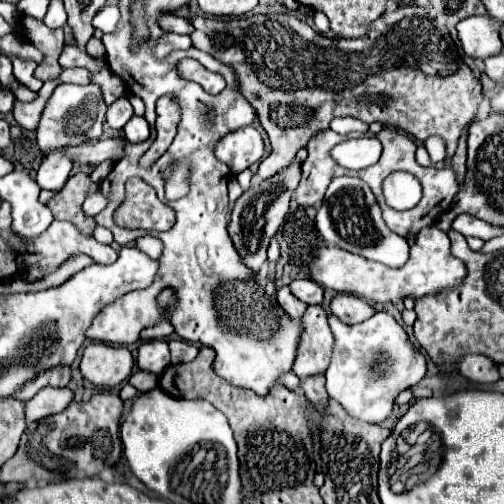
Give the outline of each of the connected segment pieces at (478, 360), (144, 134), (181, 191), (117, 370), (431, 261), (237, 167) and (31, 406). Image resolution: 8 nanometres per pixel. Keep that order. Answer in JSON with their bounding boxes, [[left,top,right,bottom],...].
[[458,354,498,384],[124,116,150,142],[166,166,188,200],[80,342,134,388],[310,226,466,304],[214,126,264,176],[26,388,72,422]]

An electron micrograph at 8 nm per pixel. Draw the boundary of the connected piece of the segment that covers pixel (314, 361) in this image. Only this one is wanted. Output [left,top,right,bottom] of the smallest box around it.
[292,306,334,378]

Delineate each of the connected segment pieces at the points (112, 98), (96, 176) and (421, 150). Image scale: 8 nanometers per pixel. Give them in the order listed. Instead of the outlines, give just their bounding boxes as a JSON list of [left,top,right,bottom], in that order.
[[90,70,126,106],[90,160,112,182],[416,145,445,168]]

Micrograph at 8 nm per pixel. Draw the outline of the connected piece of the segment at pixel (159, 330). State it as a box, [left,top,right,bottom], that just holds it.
[140,318,174,340]

